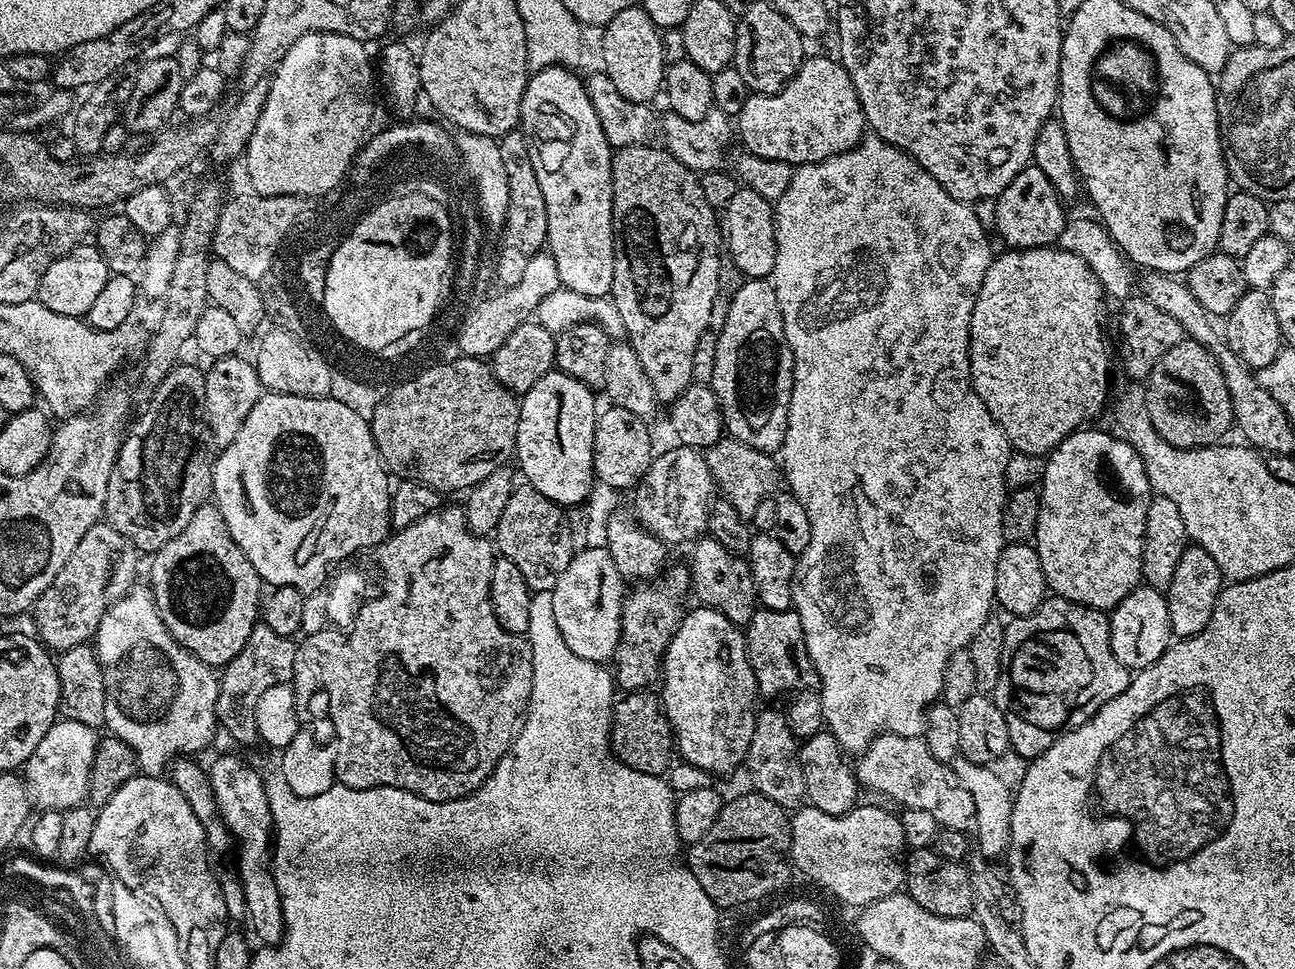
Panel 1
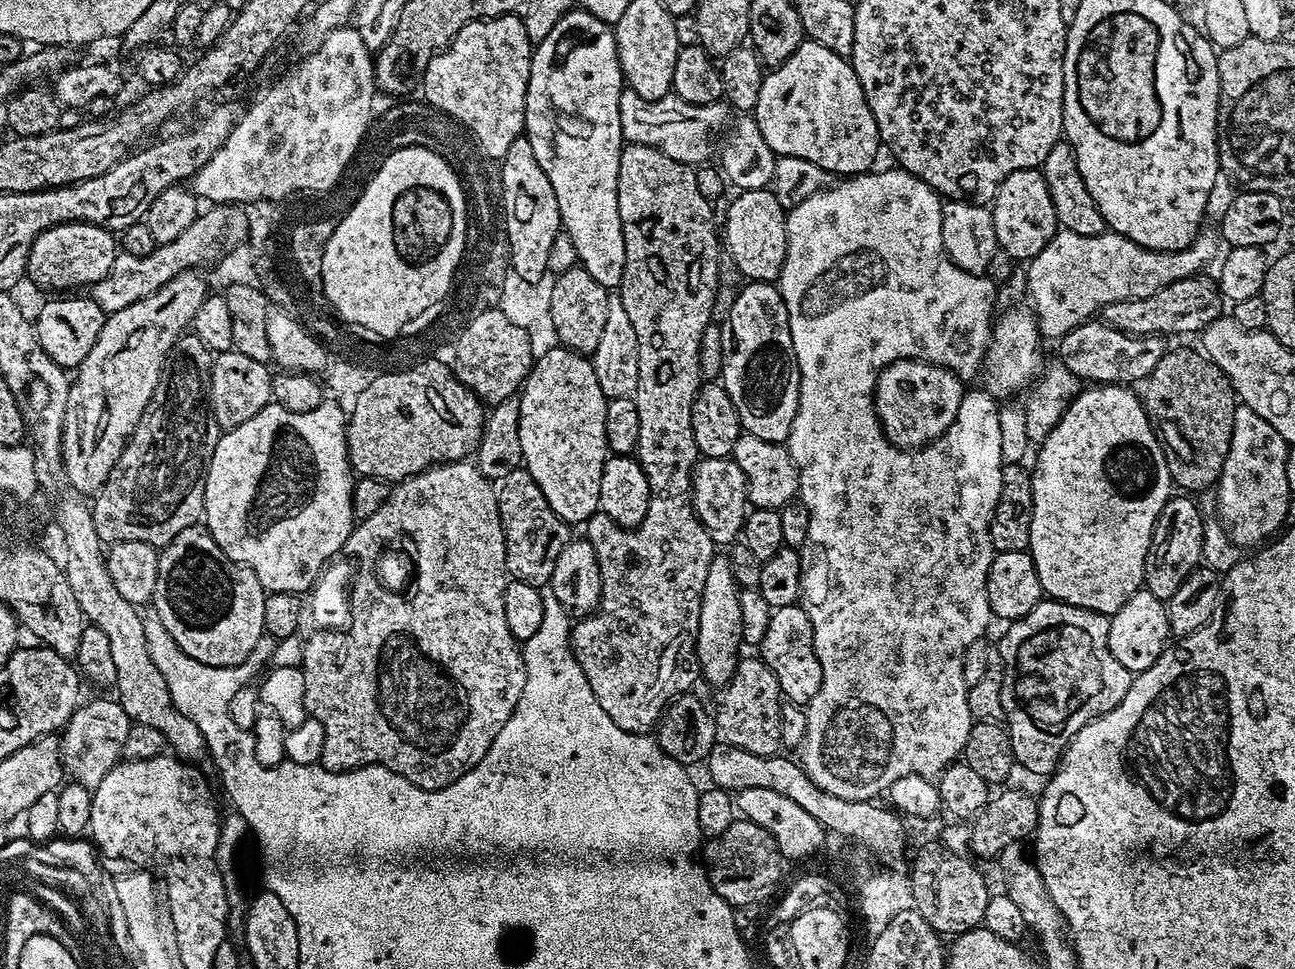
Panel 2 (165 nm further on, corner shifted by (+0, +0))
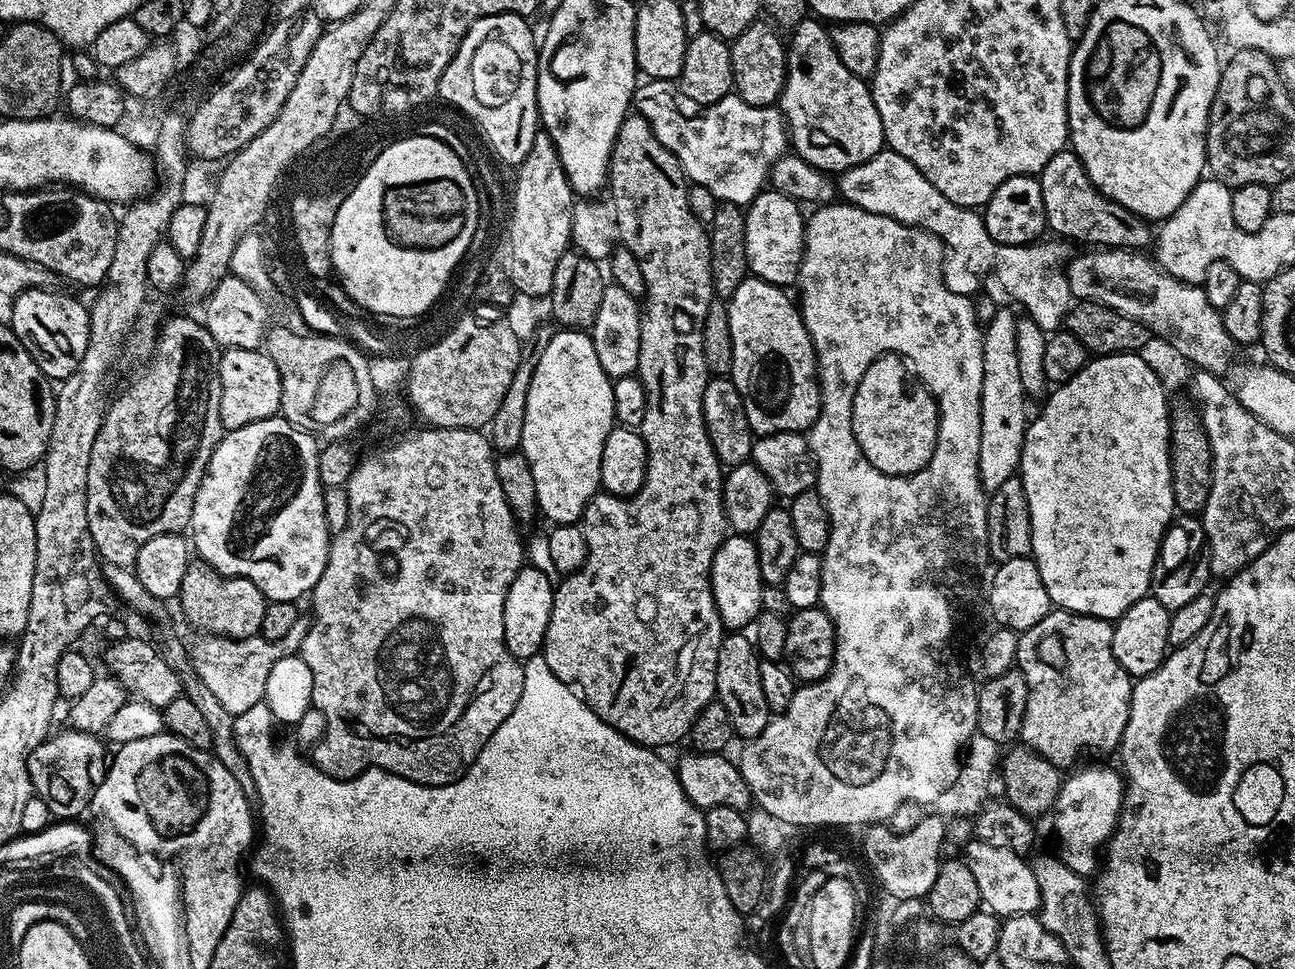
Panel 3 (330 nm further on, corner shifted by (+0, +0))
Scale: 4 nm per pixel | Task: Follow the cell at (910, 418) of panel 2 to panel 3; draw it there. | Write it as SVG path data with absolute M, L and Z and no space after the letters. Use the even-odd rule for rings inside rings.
M884 353L862 376L851 406L851 428L866 460L887 476L915 476L933 457L940 443L940 413L928 391L899 356Z

